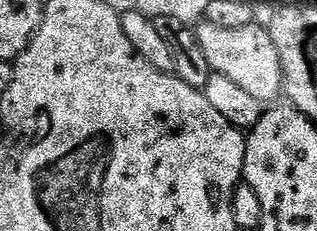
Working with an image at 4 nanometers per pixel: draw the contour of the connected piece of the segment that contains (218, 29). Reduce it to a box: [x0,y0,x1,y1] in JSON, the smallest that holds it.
[195,23,283,103]

